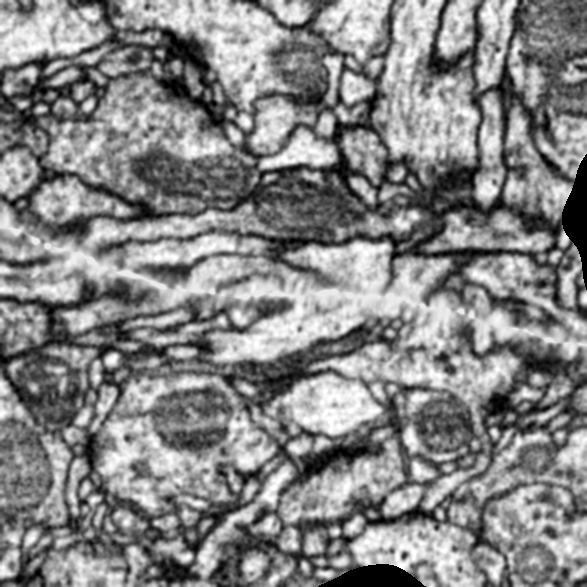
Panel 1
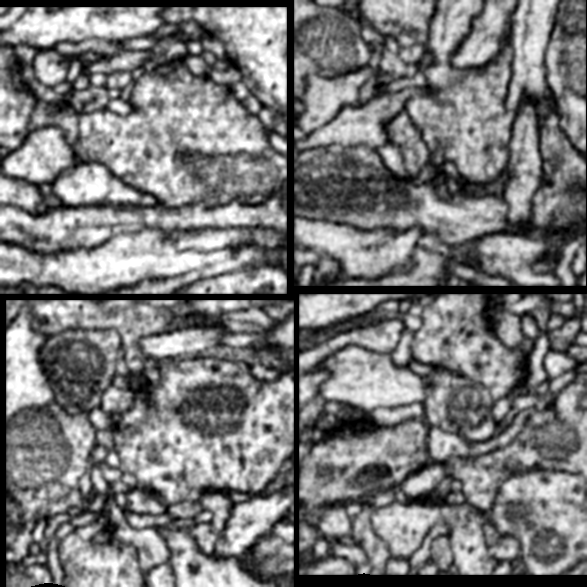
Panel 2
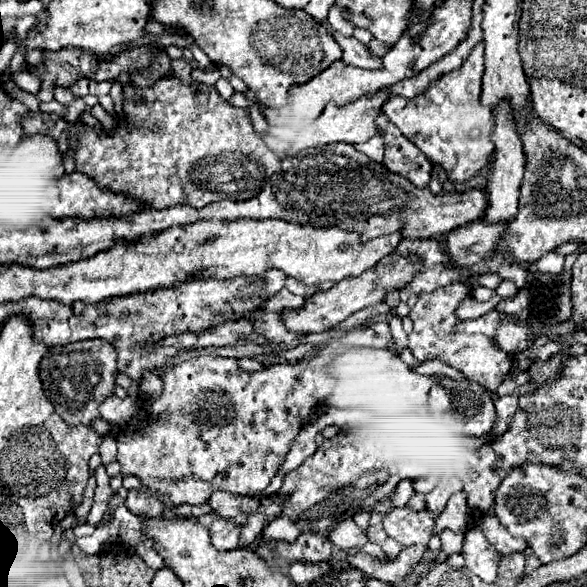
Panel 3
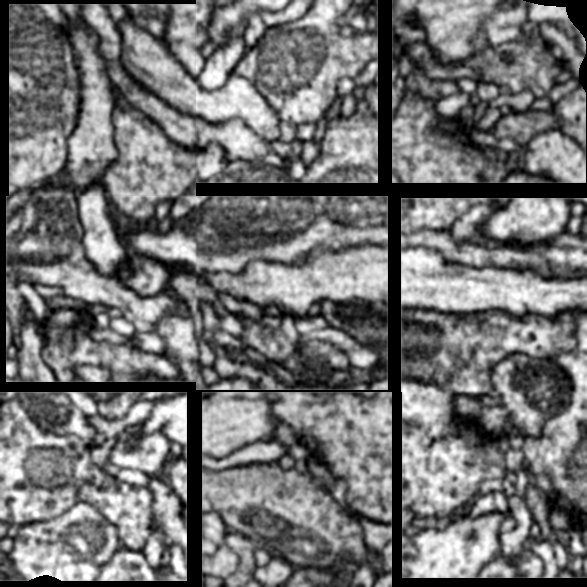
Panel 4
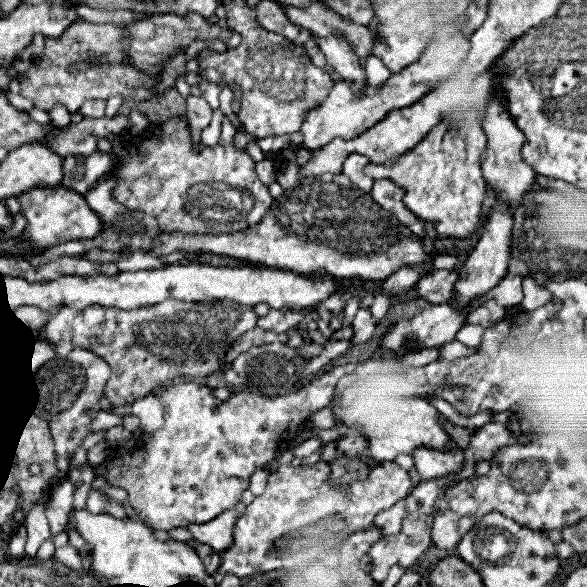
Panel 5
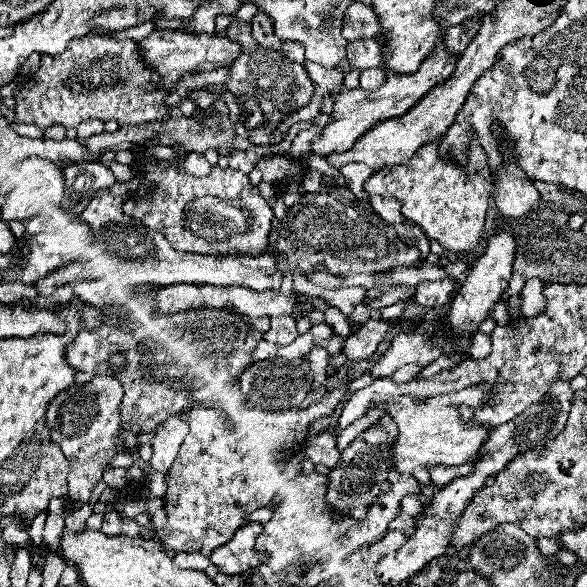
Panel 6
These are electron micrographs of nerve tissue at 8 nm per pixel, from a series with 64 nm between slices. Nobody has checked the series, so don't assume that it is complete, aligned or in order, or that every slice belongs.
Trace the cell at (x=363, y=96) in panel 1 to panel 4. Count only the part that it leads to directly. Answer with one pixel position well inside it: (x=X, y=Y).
(x=217, y=68)

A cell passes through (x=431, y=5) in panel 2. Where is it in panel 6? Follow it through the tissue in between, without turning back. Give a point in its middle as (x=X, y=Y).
(x=404, y=0)

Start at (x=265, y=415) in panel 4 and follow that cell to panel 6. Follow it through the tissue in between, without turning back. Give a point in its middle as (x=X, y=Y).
(x=431, y=433)

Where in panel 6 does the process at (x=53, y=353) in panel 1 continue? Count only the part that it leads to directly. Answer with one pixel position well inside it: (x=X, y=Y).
(x=85, y=422)

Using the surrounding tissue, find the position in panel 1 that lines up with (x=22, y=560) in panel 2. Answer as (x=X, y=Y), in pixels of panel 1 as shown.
(x=6, y=579)

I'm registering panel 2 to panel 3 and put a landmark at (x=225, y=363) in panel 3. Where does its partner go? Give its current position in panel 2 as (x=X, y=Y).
(x=233, y=366)

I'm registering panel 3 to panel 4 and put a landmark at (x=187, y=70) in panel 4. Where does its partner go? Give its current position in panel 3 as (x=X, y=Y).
(x=404, y=29)

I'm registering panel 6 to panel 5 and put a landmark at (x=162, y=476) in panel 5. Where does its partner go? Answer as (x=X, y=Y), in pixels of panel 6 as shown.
(x=177, y=501)

